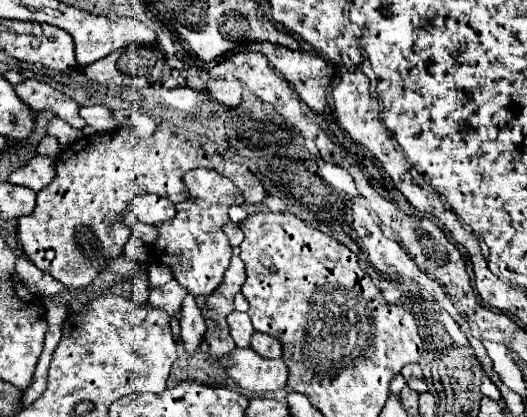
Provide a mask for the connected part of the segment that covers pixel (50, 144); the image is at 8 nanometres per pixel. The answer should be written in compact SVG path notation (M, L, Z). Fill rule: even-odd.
M45 136L45 138L39 142L39 146L37 146L37 154L41 154L41 156L55 158L59 152L61 152L61 146L59 146L57 138L53 138L53 136Z

